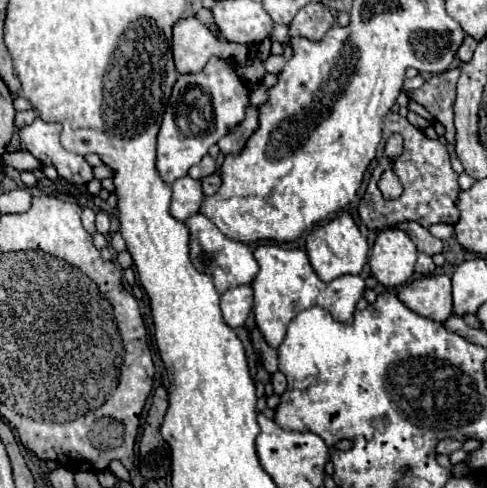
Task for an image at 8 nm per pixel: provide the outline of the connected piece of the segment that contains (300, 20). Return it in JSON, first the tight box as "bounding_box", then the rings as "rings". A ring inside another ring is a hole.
{"bounding_box":[290,3,334,41],"rings":[[[308,3],[302,7],[290,23],[292,37],[306,37],[310,41],[320,41],[326,31],[334,25],[334,15],[322,3]]]}

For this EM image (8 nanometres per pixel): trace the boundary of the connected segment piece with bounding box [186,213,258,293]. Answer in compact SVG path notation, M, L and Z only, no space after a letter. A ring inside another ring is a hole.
M196 213L192 217L186 219L186 225L190 229L190 259L192 265L214 277L214 287L218 293L224 293L230 287L238 287L238 285L246 285L252 283L256 273L258 273L258 263L252 255L252 249L244 243L236 243L232 239L228 239L226 235L222 235L222 231L202 213Z

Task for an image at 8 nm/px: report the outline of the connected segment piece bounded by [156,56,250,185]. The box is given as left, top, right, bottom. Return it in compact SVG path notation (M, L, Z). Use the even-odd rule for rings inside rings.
M218 56L212 57L202 71L180 75L174 83L172 97L168 101L158 133L156 169L160 177L168 185L172 185L180 177L186 177L188 169L200 163L200 159L214 143L218 143L224 135L228 135L244 121L248 103L250 87L246 87L246 83L230 63ZM204 93L210 95L210 101L204 101Z

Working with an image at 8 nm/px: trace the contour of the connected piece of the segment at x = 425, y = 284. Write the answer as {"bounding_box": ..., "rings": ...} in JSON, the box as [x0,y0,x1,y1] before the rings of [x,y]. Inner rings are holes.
{"bounding_box":[398,275,452,323],"rings":[[[448,275],[420,277],[398,289],[398,299],[414,313],[444,323],[452,317],[452,289]]]}

